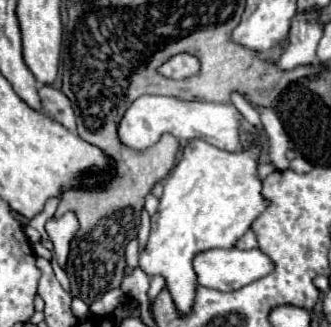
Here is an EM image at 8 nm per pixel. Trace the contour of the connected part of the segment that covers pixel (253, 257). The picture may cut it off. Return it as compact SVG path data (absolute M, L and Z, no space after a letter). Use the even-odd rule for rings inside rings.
M239 248L207 250L207 252L201 252L199 256L195 256L193 266L195 266L197 280L199 280L201 286L215 288L215 290L221 290L221 292L239 290L239 288L243 288L243 286L271 274L273 268L275 268L273 260L267 254L263 254L259 248L253 248L253 250L239 250Z

